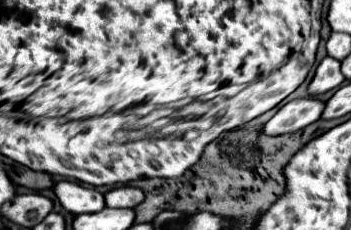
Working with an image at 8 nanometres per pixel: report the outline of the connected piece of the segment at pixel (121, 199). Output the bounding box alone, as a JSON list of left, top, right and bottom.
[105,186,145,208]

